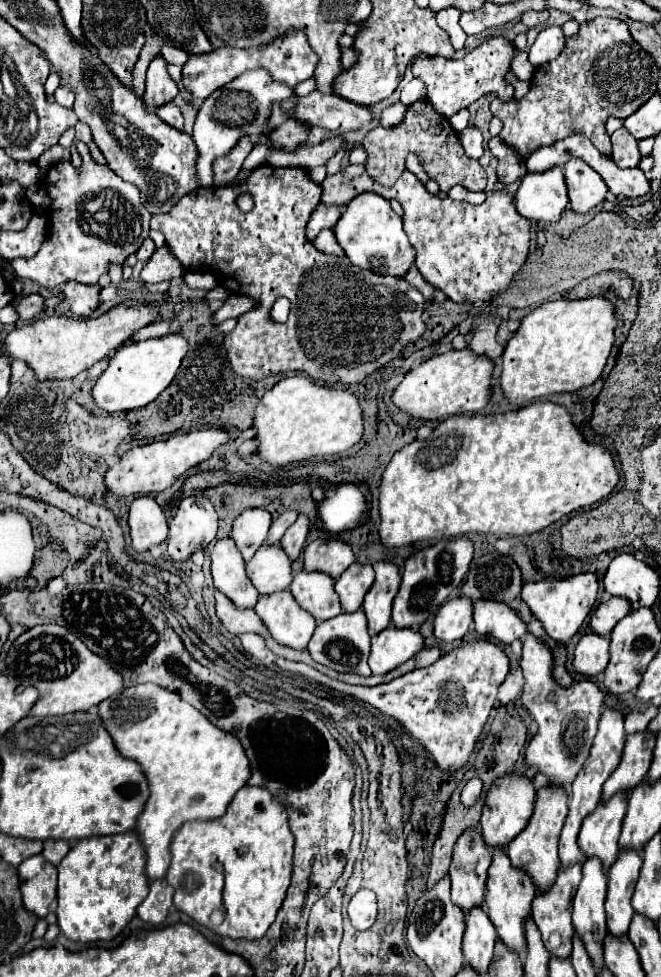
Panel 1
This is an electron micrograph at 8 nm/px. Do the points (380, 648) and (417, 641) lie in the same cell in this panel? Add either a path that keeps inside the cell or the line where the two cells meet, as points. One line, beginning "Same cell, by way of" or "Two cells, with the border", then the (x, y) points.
Same cell, by way of (398, 648)

